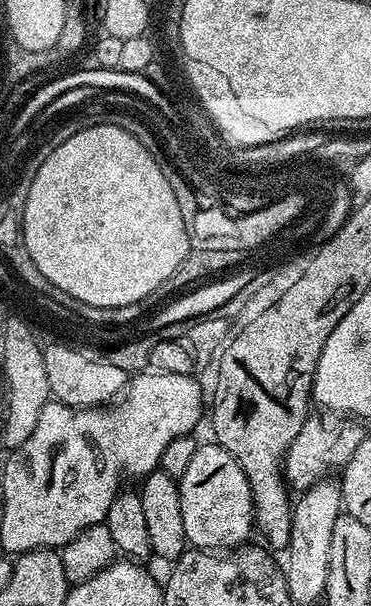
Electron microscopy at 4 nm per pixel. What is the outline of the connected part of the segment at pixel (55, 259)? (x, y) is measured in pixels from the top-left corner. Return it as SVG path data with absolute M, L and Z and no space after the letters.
M90 123L83 131L78 131L77 135L70 136L61 147L54 147L46 156L36 171L28 198L25 199L22 231L23 242L37 271L41 271L41 275L45 275L45 279L49 279L53 287L69 294L74 301L97 308L117 308L125 307L129 303L146 302L145 299L150 293L158 294L161 283L171 281L178 274L181 263L193 249L185 220L181 219L177 195L173 195L173 188L169 187L169 182L165 179L158 157L145 151L145 147L141 147L141 143L133 135L129 135L129 131L108 123Z

